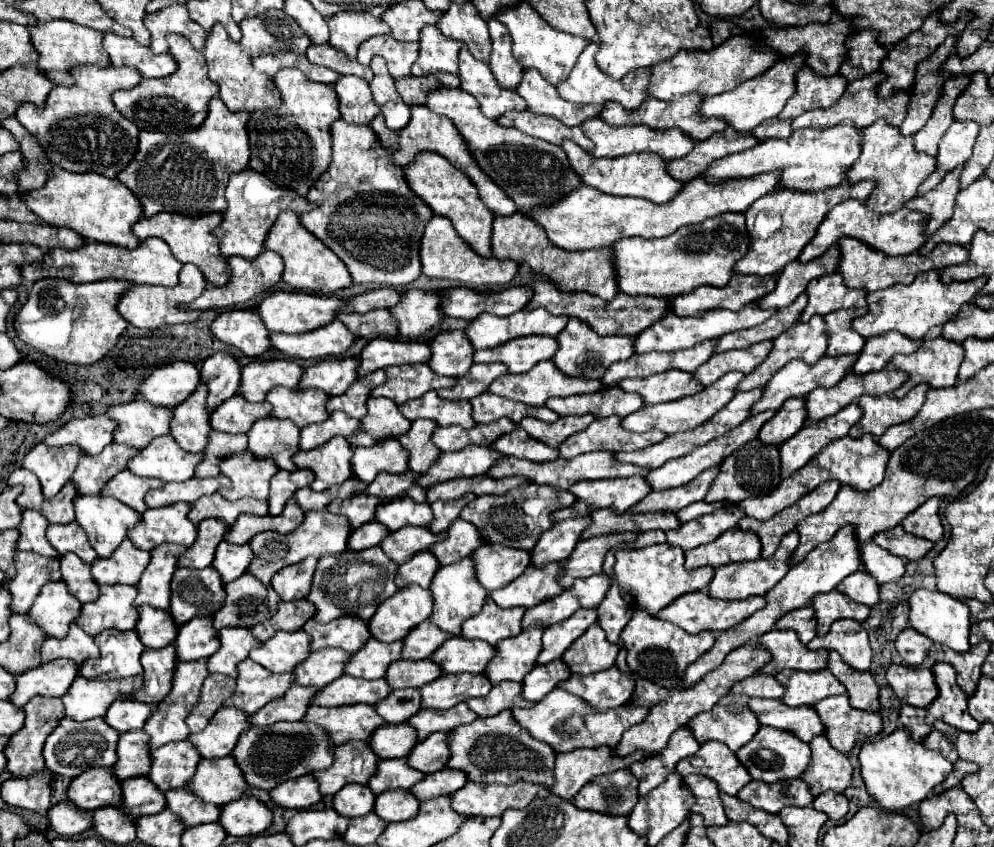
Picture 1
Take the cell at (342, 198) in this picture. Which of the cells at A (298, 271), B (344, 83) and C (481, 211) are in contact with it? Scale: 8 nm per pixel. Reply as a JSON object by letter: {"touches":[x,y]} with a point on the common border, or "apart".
{"A":{"touches":[327,247]},"B":{"touches":[352,123]},"C":{"touches":[416,193]}}

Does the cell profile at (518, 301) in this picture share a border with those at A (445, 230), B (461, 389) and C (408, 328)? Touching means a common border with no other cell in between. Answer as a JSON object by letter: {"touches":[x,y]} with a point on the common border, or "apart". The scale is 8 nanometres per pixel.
{"A":{"touches":[474,288]},"B":"apart","C":{"touches":[441,306]}}

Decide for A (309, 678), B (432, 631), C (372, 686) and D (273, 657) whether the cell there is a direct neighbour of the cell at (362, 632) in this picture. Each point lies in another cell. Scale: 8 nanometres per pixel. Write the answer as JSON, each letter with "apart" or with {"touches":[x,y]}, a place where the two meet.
{"A":{"touches":[333,647]},"B":"apart","C":"apart","D":{"touches":[311,638]}}

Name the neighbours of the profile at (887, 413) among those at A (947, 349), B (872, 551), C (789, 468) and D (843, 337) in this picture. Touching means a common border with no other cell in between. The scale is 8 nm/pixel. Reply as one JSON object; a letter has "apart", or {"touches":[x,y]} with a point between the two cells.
{"A":{"touches":[911,388]},"B":"apart","C":{"touches":[859,418]},"D":"apart"}

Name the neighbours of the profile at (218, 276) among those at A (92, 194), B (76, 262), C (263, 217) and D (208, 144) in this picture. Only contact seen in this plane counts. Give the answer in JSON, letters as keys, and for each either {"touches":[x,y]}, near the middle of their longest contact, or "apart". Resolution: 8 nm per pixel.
{"A":{"touches":[133,232]},"B":{"touches":[167,245]},"C":{"touches":[217,238]},"D":{"touches":[182,214]}}

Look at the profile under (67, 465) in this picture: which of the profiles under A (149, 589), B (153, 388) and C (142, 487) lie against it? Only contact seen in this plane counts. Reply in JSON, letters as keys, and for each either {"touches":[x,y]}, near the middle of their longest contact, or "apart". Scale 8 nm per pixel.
{"A":"apart","B":"apart","C":"apart"}

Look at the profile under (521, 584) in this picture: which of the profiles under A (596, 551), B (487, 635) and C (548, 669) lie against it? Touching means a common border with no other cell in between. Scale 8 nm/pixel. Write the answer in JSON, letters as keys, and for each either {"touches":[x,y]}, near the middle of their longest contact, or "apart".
{"A":{"touches":[561,576]},"B":{"touches":[505,607]},"C":"apart"}

